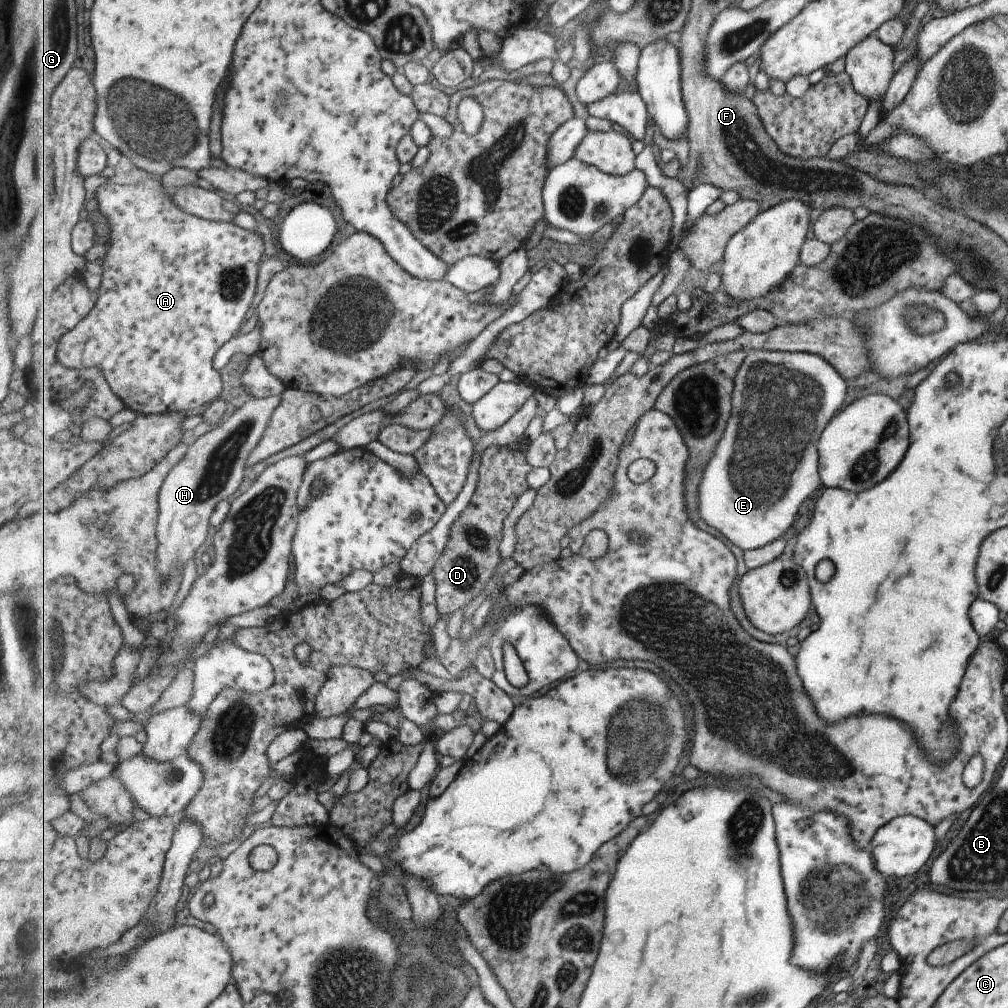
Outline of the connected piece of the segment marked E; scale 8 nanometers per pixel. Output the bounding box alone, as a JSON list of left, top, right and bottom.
[701,350,845,550]

